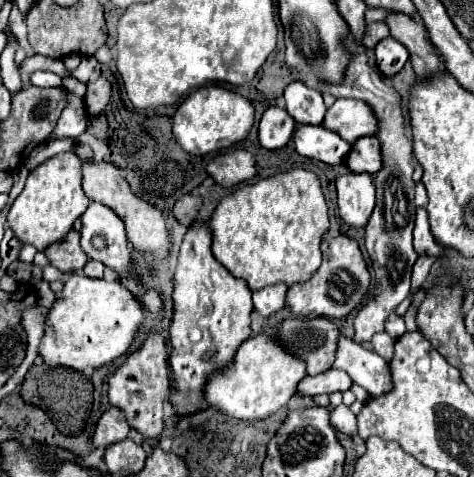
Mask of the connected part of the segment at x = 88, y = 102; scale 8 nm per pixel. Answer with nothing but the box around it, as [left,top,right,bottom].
[83,77,111,115]

